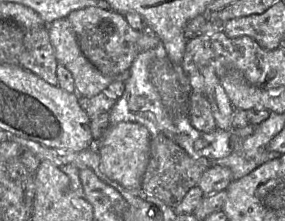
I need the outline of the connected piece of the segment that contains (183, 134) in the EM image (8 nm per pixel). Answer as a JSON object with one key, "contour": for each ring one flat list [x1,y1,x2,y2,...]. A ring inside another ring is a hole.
{"contour":[[162,45,140,53,133,61,125,79,125,89,122,96,109,111,110,126,120,122,138,123,144,126,151,138,163,134,180,146,190,157,196,159,206,157,211,162,225,158,232,153,231,131,217,129,212,133,205,133,195,129,189,119,189,97,191,94,188,76,174,65,168,58],[129,98,143,99,142,107,132,112,128,106],[204,139,206,147,196,151,194,141]]}

